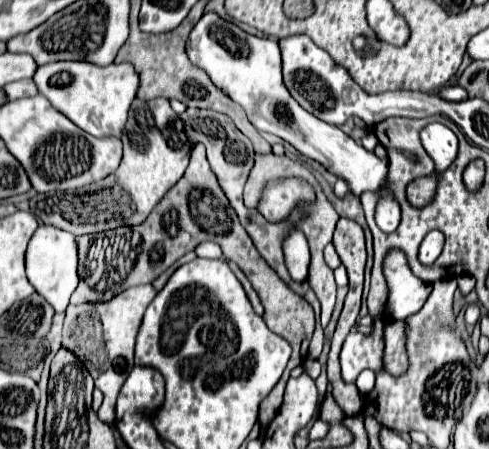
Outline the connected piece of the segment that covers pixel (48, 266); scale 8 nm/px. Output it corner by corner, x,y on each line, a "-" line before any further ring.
42,223
32,235
26,249
26,275
32,287
36,289
36,293
42,295
54,307
56,313
66,311
70,295
78,285
76,267
78,267
78,253
76,253
74,235

